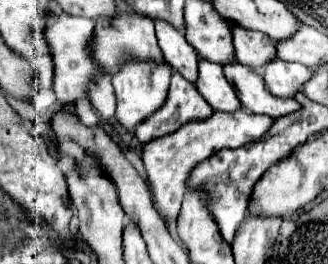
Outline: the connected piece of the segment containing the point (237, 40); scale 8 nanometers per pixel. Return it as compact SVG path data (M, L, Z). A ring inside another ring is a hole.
M232 27L234 35L234 49L236 49L236 61L252 67L262 69L266 63L276 59L276 47L272 39L266 39L266 35L244 29L244 27Z

